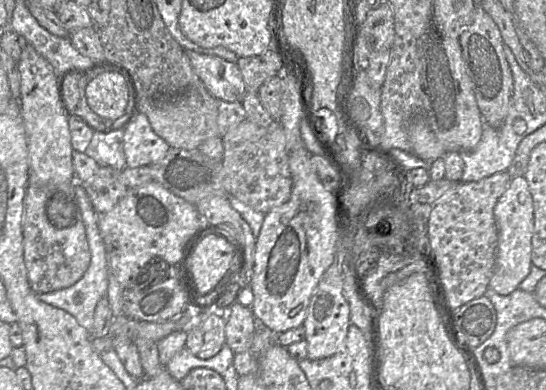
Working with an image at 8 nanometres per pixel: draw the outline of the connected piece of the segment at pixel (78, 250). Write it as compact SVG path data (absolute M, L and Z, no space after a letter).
M28 175L28 185L23 201L22 236L27 279L35 293L48 293L70 287L82 277L89 267L91 253L73 183L35 186L29 183Z

